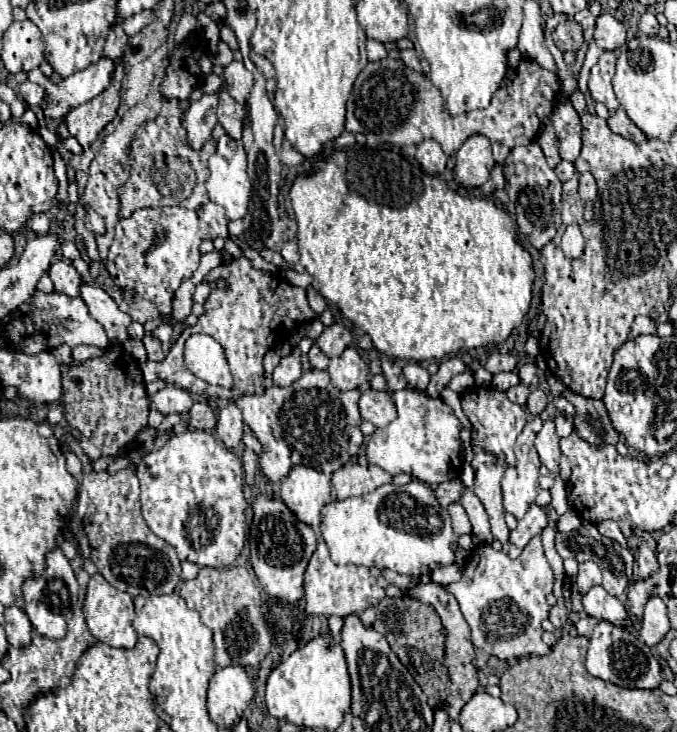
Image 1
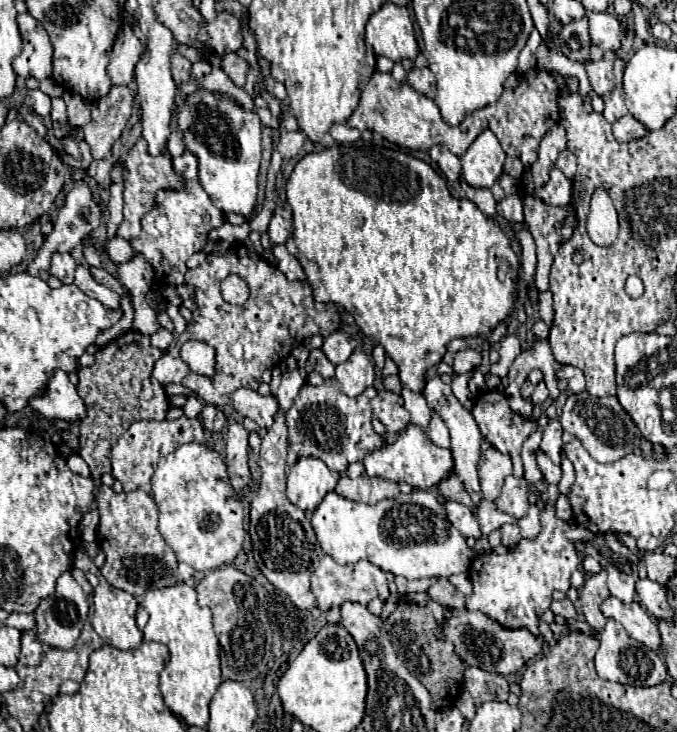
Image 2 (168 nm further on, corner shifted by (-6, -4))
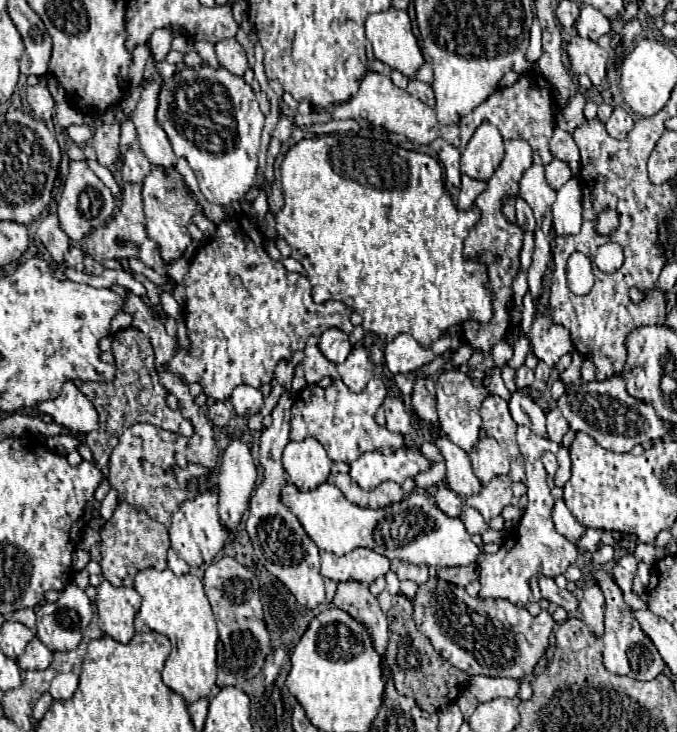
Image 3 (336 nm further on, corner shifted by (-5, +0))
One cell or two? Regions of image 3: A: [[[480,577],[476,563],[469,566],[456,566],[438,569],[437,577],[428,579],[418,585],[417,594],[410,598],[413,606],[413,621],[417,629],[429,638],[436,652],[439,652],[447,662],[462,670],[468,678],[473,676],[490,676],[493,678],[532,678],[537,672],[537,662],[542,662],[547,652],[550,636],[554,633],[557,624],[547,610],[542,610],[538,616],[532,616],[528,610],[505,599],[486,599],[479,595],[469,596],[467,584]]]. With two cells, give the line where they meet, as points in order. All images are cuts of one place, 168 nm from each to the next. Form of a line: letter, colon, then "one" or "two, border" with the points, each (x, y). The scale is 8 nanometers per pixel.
A: two, border (437, 578), (451, 583), (465, 587)

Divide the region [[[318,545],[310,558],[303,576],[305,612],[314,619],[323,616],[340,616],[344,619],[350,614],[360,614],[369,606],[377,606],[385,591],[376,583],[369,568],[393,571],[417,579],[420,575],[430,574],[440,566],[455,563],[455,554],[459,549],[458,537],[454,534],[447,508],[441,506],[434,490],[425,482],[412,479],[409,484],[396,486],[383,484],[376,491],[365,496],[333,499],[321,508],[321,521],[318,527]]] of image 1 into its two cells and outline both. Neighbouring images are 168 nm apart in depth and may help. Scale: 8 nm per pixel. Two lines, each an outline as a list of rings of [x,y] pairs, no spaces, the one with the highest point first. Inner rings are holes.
[[[412,479],[409,484],[396,486],[383,484],[376,491],[365,496],[333,499],[321,508],[321,521],[318,527],[324,539],[331,559],[338,565],[357,565],[393,571],[417,579],[420,575],[430,574],[440,566],[455,563],[455,554],[459,549],[458,537],[454,534],[447,508],[441,506],[434,490],[425,482]]]
[[[317,533],[318,545],[310,558],[306,573],[303,576],[304,607],[305,612],[313,615],[314,619],[323,616],[340,616],[344,619],[350,614],[360,614],[369,606],[377,606],[382,598],[385,598],[385,591],[376,583],[377,578],[372,576],[370,569],[366,566],[352,564],[338,565],[331,559],[330,551],[326,546],[321,533]]]

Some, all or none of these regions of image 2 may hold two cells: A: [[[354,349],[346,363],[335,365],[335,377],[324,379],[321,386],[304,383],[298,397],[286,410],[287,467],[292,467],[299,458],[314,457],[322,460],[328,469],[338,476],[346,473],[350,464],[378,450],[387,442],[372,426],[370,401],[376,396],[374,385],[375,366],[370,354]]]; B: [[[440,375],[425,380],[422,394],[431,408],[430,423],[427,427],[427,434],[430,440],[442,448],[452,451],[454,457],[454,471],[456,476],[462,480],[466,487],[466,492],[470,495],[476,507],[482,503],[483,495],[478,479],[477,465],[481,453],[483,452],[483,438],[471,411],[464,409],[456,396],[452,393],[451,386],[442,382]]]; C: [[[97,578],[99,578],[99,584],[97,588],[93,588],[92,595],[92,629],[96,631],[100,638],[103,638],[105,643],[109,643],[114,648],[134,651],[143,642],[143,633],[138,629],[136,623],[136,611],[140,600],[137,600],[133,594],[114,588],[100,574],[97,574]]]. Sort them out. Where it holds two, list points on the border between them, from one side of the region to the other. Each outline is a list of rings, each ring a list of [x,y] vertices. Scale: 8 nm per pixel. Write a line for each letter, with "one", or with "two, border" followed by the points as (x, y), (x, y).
A: two, border (335, 377), (334, 379), (340, 388), (351, 397), (358, 395), (368, 386), (372, 385)
B: two, border (431, 411), (434, 410), (447, 427), (450, 438), (449, 449)
C: one

